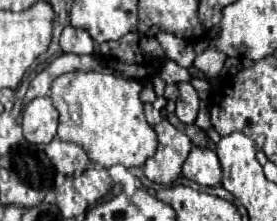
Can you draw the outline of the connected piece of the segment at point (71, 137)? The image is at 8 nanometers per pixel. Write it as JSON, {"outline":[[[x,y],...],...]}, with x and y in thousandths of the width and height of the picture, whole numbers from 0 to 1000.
{"outline":[[[256,326],[184,380],[184,462],[213,507],[213,624],[292,661],[329,733],[372,760],[444,742],[451,760],[516,751],[560,697],[567,606],[523,543],[502,452],[509,380],[357,326]]]}

